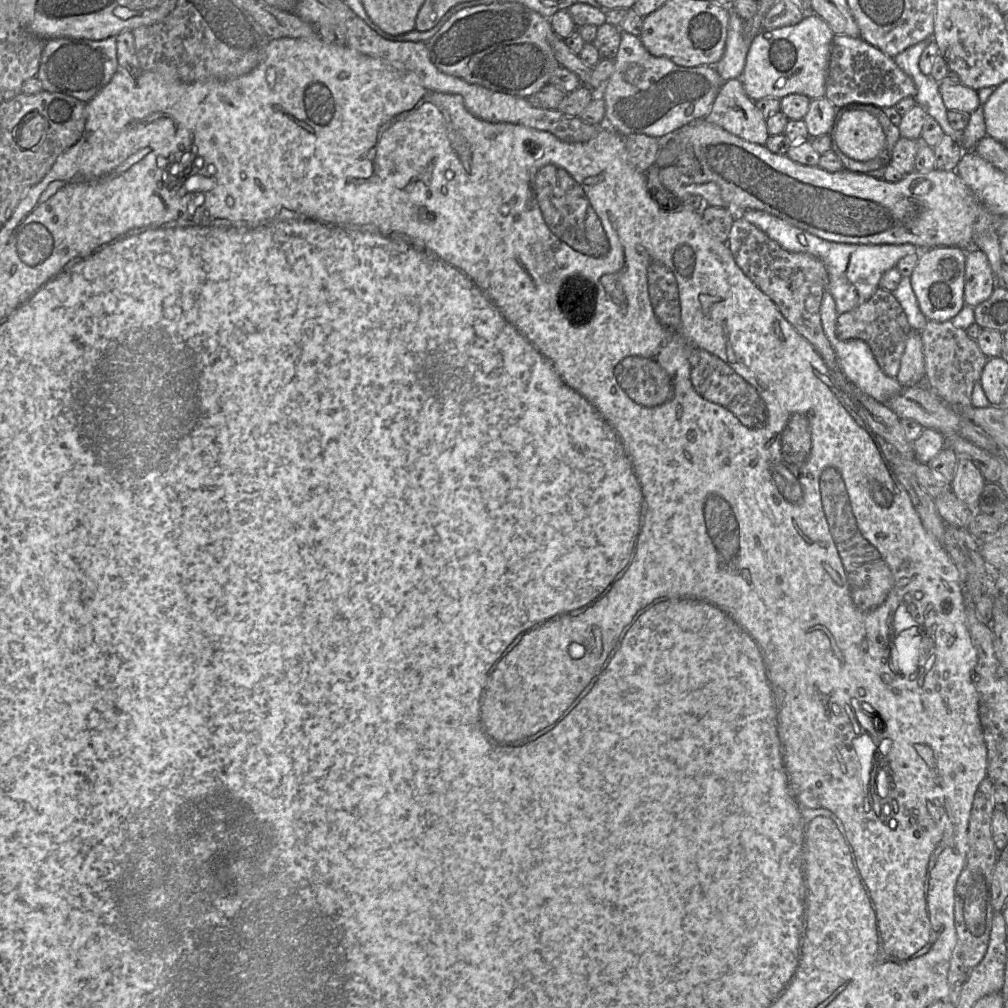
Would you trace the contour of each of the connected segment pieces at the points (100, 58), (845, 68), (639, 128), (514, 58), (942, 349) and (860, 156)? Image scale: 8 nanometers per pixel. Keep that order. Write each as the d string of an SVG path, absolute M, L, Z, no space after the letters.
M114 36L102 40L66 37L54 38L46 42L36 77L42 82L44 91L66 94L82 102L88 103L110 82L119 67L117 58L117 40Z
M836 34L832 41L825 97L837 108L857 102L876 104L879 108L894 107L906 97L914 97L917 89L913 79L895 63L892 57L860 37Z
M621 31L621 42L614 58L614 72L598 92L605 102L605 124L624 136L645 134L661 138L681 127L703 119L710 111L724 81L713 66L683 67L667 57L655 57L642 44L639 37Z
M496 2L491 4L482 4L473 7L468 7L456 12L449 18L449 20L445 24L442 25L439 31L426 42L426 46L432 63L441 72L461 78L472 84L481 85L493 91L528 98L532 94L539 91L542 87L547 85L549 83L549 79L553 71L558 66L560 66L552 50L553 36L557 35L553 31L550 20L543 17L534 10L518 2Z
M929 320L920 334L925 365L925 381L922 384L926 384L940 399L951 406L972 406L973 387L979 382L983 368L988 360L976 340L970 338L966 330L955 327L951 321L938 322Z
M863 110L843 112L834 125L834 138L841 151L857 161L874 159L885 146L885 133L878 119Z

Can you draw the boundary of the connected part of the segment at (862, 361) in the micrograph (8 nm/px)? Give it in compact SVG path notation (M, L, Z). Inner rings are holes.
M861 339L840 340L830 343L842 371L864 393L887 404L900 393L903 386L896 377L886 375L877 363L870 346Z

